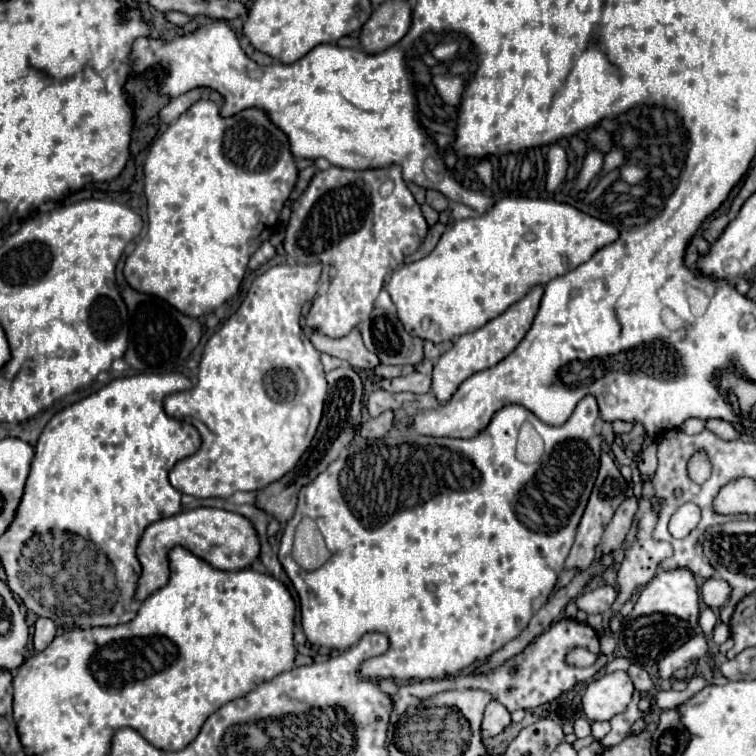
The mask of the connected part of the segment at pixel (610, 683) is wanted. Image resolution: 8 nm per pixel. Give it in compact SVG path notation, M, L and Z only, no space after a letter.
M615 671L587 686L581 706L591 722L603 722L625 712L627 704L631 702L631 694L633 682L629 680L627 672Z

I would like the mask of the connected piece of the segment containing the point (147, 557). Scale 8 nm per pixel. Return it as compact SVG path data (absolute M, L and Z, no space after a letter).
M199 507L195 508L195 510L179 512L179 514L169 516L169 518L161 518L157 522L149 524L145 528L143 536L139 538L137 558L139 558L139 564L141 564L143 570L141 570L141 576L139 576L139 582L137 582L135 600L143 602L155 590L159 590L161 586L167 584L167 580L169 580L167 552L173 546L187 548L197 558L209 562L213 568L219 568L219 570L241 570L241 568L247 568L259 556L257 532L251 526L251 522L245 520L239 514L233 514L233 512L227 512L227 510L219 510L219 508Z

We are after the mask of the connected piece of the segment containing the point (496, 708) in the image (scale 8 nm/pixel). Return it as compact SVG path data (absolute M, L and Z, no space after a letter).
M489 702L487 708L485 708L485 718L483 718L483 738L491 738L491 736L497 736L501 734L505 728L511 726L511 714L509 710L499 704L499 702Z

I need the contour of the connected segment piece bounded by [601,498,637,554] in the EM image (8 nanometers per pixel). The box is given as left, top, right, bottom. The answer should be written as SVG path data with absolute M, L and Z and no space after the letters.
M627 498L615 512L613 520L609 522L609 526L605 528L605 534L603 534L603 540L601 540L601 550L603 554L611 554L611 552L617 552L627 534L629 534L629 528L633 524L633 516L637 512L637 500L635 498Z

